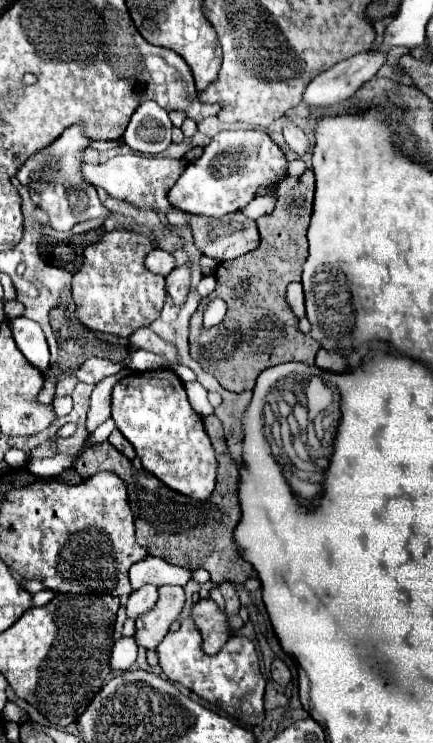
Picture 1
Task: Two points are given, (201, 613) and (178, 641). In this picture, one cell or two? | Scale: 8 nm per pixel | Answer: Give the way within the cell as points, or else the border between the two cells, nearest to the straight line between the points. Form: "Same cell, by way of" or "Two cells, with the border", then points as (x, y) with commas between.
Two cells, with the border (190, 617), (201, 634), (202, 650), (210, 656), (217, 654), (232, 636)

